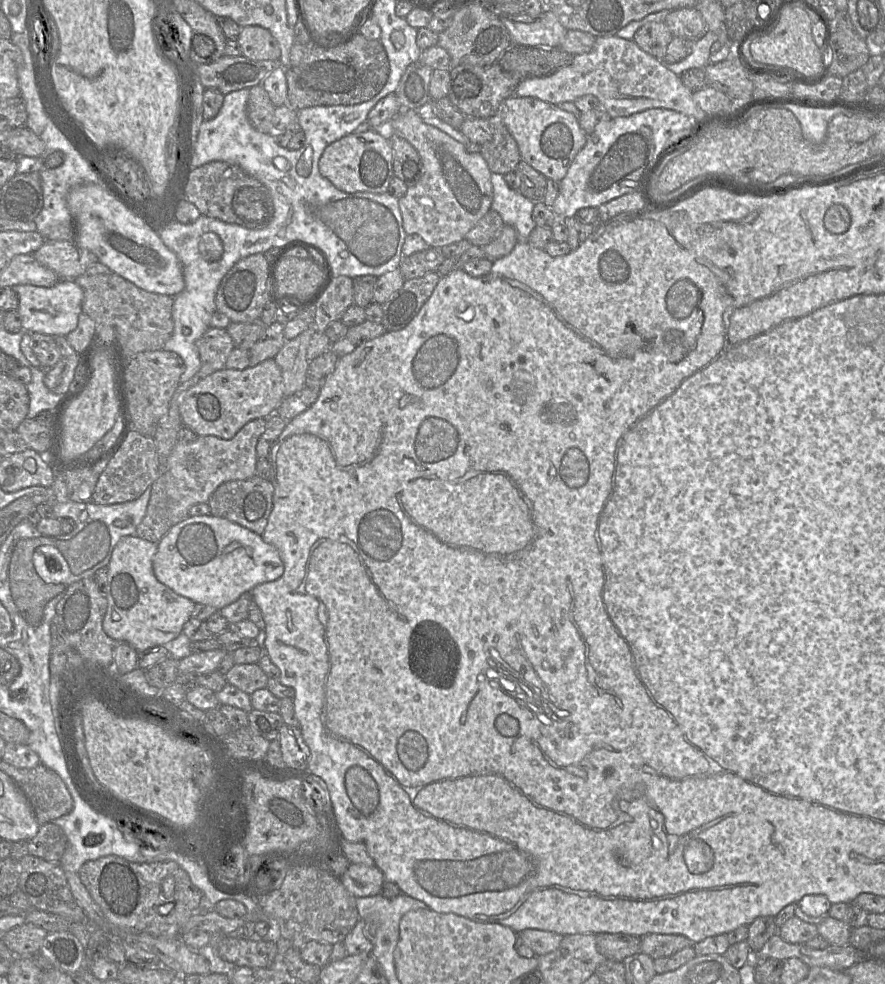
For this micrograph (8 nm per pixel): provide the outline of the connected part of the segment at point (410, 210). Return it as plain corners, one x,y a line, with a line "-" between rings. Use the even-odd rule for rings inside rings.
401,109
388,123
385,132
394,132
407,140
418,152
422,176
399,198
403,228
407,235
417,234
429,247
444,247
465,239
465,235
491,209
493,187
487,162
481,153
470,153
465,146
438,128
423,122
417,110

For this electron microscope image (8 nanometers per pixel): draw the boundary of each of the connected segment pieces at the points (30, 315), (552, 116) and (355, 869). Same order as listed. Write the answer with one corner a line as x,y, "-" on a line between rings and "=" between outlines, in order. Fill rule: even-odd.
60,280
52,287
15,285
12,288
19,298
17,311
21,316
23,331
66,337
76,329
82,313
84,292
74,280
=
510,96
503,102
498,119
517,142
522,160
547,179
558,182
566,176
588,137
581,129
576,115
533,97
=
349,864
339,879
355,898
380,895
384,883
383,874
375,865

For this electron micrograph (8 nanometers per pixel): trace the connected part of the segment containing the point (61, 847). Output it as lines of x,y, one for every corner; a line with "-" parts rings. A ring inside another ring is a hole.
53,822
40,825
36,836
28,843
30,855
53,863
60,863
66,848
67,837
64,831

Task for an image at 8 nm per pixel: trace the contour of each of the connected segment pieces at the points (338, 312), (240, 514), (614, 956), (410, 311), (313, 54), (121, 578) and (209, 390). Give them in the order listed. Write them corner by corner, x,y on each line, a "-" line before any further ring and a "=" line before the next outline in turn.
335,276
315,306
316,331
325,332
329,323
341,320
353,302
353,279
347,276
=
257,475
246,480
232,480
222,483
210,496
210,514
228,519
258,535
264,533
269,515
273,509
274,486
270,480
=
601,933
593,935
596,936
596,945
598,951
607,960
622,962
626,957
641,952
641,937
621,933
=
433,271
419,278
406,280
403,286
381,305
381,324
386,331
404,328
418,314
441,277
=
362,35
350,43
332,50
309,47
302,62
286,69
287,105
299,111
315,106
357,105
374,98
385,86
389,77
389,60
380,40
370,40
=
123,536
114,547
107,566
105,595
108,606
102,623
103,630
110,638
126,642
138,652
164,646
178,637
196,604
158,581
153,570
156,552
157,543
138,536
=
274,358
246,369
222,369
201,379
181,394
179,413
183,424
198,436
232,439
249,421
267,419
284,399
281,369

